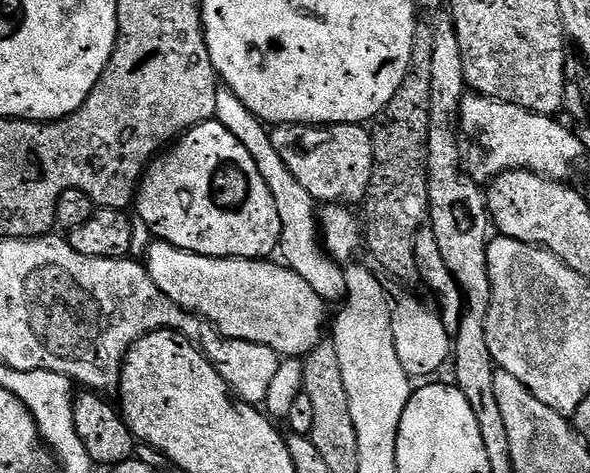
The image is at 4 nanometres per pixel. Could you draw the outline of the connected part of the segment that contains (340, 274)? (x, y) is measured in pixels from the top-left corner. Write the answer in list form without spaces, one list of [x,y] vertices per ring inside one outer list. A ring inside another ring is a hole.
[[[221,88],[218,92],[218,104],[216,105],[215,121],[220,122],[227,130],[238,136],[240,143],[250,152],[254,164],[258,164],[258,172],[262,172],[262,180],[266,180],[266,188],[270,188],[270,196],[274,196],[274,204],[278,208],[278,220],[280,221],[280,244],[279,253],[284,253],[283,261],[289,270],[294,271],[325,303],[343,303],[348,296],[346,284],[346,270],[341,263],[334,258],[328,257],[327,250],[321,242],[321,232],[318,225],[318,203],[315,198],[294,180],[290,168],[282,164],[282,156],[272,143],[271,133],[266,129],[265,123],[250,112],[236,96],[227,88]],[[265,130],[265,131],[264,131]]]

